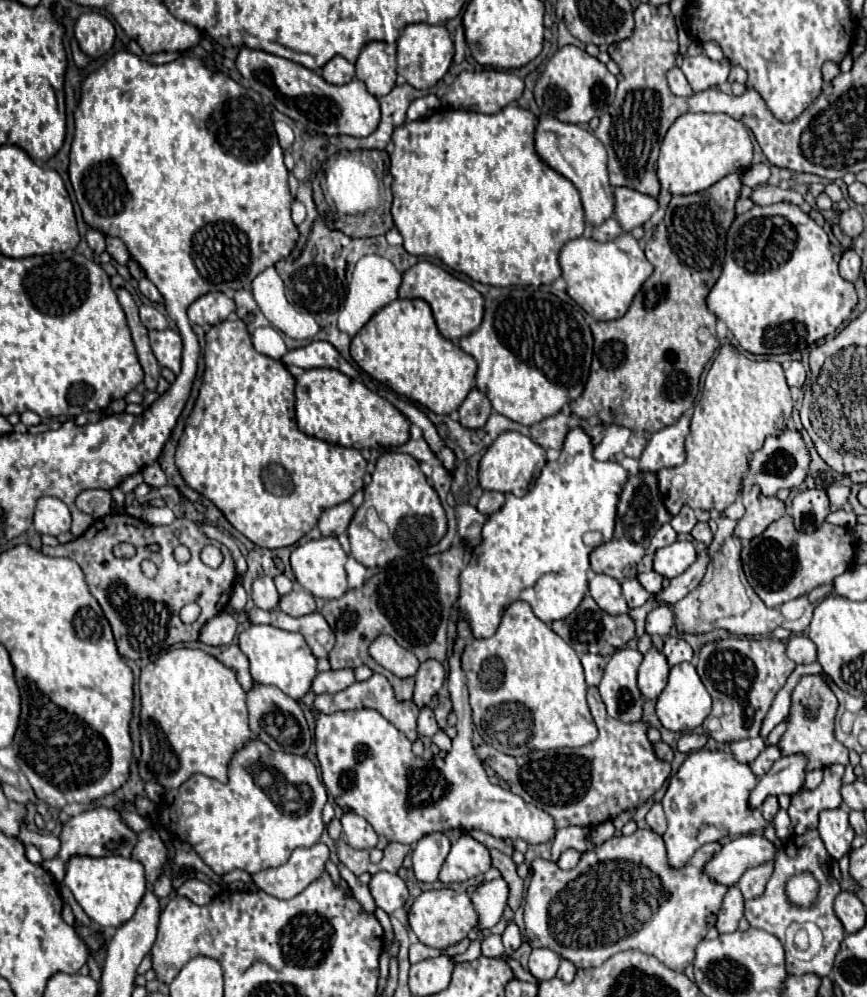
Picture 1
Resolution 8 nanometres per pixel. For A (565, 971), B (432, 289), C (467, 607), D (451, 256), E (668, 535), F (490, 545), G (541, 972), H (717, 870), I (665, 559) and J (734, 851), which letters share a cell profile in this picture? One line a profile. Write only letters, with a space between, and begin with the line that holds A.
A
B
C F
D
E
G
H J
I

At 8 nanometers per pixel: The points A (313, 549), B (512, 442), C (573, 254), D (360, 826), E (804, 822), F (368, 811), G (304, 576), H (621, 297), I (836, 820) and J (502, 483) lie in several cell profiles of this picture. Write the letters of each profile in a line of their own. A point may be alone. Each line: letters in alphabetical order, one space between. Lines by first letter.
A G
B J
C H
D
E
F
I

